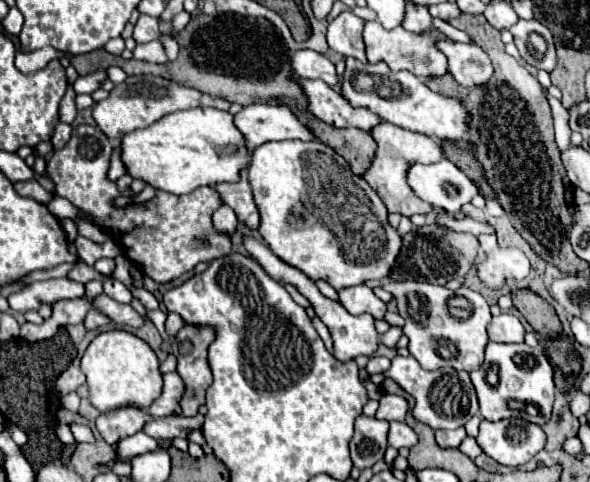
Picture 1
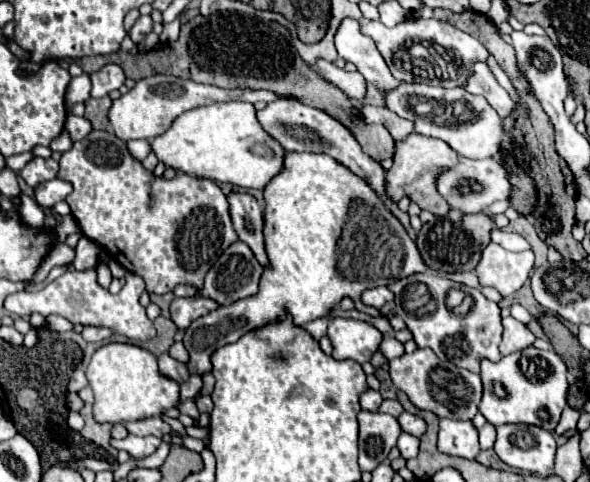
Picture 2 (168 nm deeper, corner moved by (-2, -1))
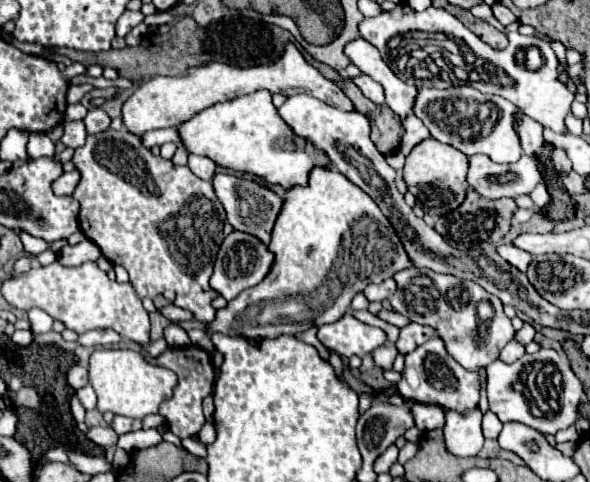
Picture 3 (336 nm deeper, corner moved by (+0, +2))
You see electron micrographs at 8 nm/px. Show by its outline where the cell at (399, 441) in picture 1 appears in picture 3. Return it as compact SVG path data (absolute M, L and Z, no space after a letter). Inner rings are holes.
M413 402L411 410L413 410L413 416L415 416L415 426L421 432L429 432L429 430L445 426L445 408L437 406L437 404Z

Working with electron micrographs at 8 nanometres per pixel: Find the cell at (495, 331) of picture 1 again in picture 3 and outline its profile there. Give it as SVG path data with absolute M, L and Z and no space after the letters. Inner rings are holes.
M511 340L503 350L501 350L501 354L499 354L499 360L503 360L503 362L507 362L507 364L511 364L511 362L515 362L515 360L519 360L521 356L525 354L525 348L517 342L517 340Z

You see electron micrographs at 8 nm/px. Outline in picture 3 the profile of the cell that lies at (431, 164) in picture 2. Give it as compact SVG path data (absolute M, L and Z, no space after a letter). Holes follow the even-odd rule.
M435 138L423 140L413 148L413 152L407 156L403 176L407 182L407 190L417 198L417 204L433 216L443 216L459 208L467 194L467 168L469 160L463 156L463 152L451 148L449 144L443 144Z

